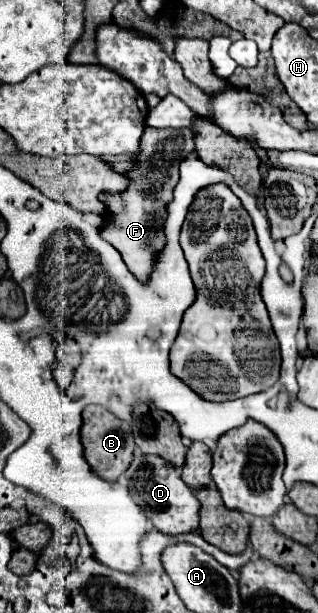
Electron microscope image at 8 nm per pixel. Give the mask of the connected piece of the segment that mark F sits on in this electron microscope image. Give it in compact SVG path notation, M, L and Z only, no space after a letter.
M148 127L142 135L140 153L136 167L128 171L130 185L122 195L102 195L108 205L108 223L102 227L102 237L114 245L130 271L146 281L154 253L164 245L162 223L166 217L166 205L172 199L172 189L178 183L178 165L184 157L194 151L194 141L190 129L152 129Z

